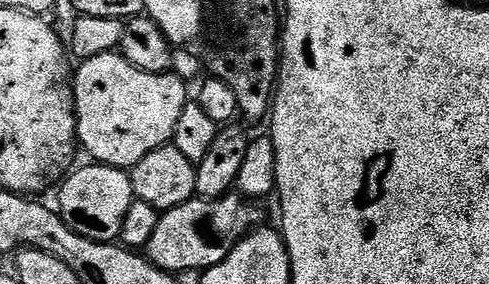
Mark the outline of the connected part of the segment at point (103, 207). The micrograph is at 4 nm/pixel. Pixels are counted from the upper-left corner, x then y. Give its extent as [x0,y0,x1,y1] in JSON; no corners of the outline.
[57,162,136,243]

